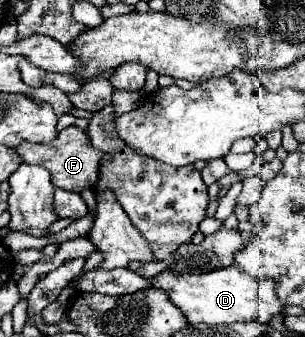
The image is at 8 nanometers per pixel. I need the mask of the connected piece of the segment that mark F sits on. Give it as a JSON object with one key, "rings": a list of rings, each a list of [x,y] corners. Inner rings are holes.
{"rings":[[[68,126],[62,132],[58,132],[56,140],[48,142],[48,144],[32,144],[32,142],[24,142],[20,146],[16,146],[16,152],[20,154],[22,162],[26,164],[36,164],[36,166],[44,166],[50,176],[52,176],[52,184],[56,188],[68,190],[68,192],[82,192],[86,188],[94,188],[96,180],[98,180],[98,166],[100,166],[100,158],[102,152],[98,152],[90,142],[84,130],[80,130],[78,126]]]}

